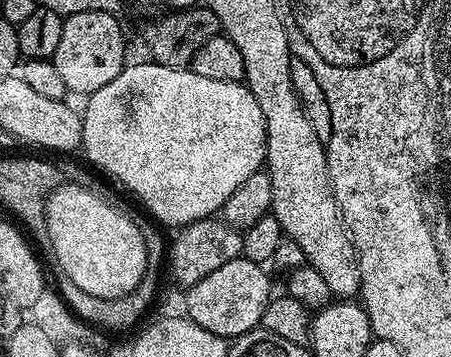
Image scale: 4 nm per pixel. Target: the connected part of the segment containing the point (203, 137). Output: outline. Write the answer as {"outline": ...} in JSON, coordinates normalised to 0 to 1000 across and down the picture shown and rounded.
{"outline":[[[324,171],[326,176],[299,176],[293,182],[275,185],[268,204],[259,204],[259,216],[251,216],[251,227],[242,227],[242,238],[224,238],[224,249],[215,249],[204,266],[191,269],[188,289],[193,289],[193,303],[182,303],[180,331],[184,339],[184,406],[180,415],[182,431],[193,431],[193,445],[211,468],[222,468],[233,487],[246,501],[257,501],[273,524],[284,524],[304,555],[317,566],[317,580],[346,613],[353,625],[364,625],[370,636],[381,636],[381,641],[395,641],[401,636],[417,636],[428,619],[439,613],[466,613],[479,597],[492,594],[499,563],[508,563],[508,552],[517,552],[519,535],[525,529],[525,518],[534,518],[541,507],[552,507],[552,496],[561,496],[561,485],[576,476],[585,465],[588,448],[592,443],[592,342],[588,328],[579,317],[579,294],[570,294],[570,272],[561,272],[561,261],[541,238],[537,230],[519,232],[517,227],[470,227],[463,216],[446,216],[437,202],[408,193],[404,188],[368,188],[355,176],[341,171]]]}

